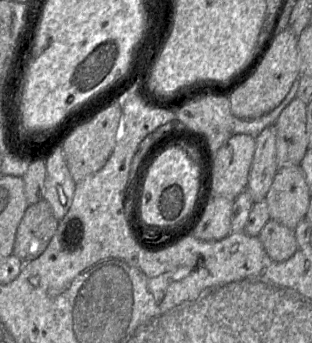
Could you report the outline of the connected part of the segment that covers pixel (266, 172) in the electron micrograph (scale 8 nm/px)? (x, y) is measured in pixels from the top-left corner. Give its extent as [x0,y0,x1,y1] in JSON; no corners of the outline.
[247,124,278,203]

